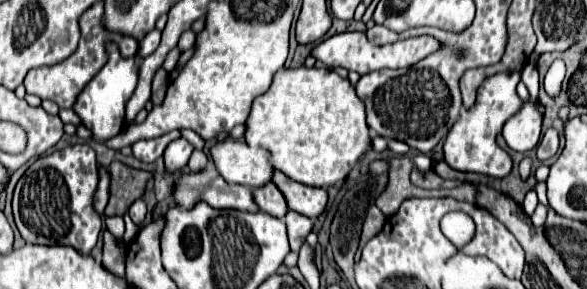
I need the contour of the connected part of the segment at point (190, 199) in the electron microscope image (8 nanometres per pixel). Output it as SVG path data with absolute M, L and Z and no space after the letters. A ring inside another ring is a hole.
M213 163L199 173L181 173L177 187L173 191L179 207L187 209L199 201L207 201L215 209L237 209L259 213L259 205L255 203L251 187L231 185L227 183L215 169Z

